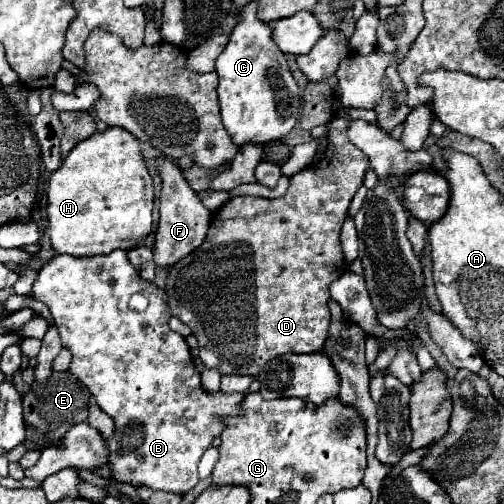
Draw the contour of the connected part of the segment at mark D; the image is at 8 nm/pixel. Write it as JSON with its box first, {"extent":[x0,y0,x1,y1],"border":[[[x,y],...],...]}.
{"extent":[166,117,368,375],"border":[[[334,117],[330,123],[330,135],[328,135],[328,151],[324,155],[322,161],[302,169],[300,173],[290,177],[290,187],[288,191],[280,197],[280,199],[260,199],[260,197],[232,197],[230,201],[226,201],[212,217],[210,229],[206,233],[204,243],[192,251],[190,255],[186,255],[184,259],[180,259],[176,265],[172,265],[168,269],[168,277],[166,277],[166,303],[170,307],[170,313],[178,319],[182,319],[182,323],[186,323],[192,329],[192,335],[198,339],[198,357],[200,361],[208,367],[208,369],[218,369],[220,375],[258,375],[262,371],[262,367],[272,361],[278,355],[284,353],[316,353],[324,347],[324,341],[328,337],[328,325],[330,325],[330,311],[328,311],[328,287],[332,281],[336,281],[338,277],[344,275],[346,271],[346,263],[344,263],[344,253],[340,247],[340,227],[346,219],[346,211],[350,207],[350,201],[356,193],[356,189],[362,185],[364,181],[364,173],[368,169],[368,159],[366,155],[354,147],[346,135],[346,123],[350,123],[350,119],[340,119]]]}

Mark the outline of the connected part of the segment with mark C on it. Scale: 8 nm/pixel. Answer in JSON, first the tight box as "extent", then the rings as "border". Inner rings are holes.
{"extent":[216,1,300,145],"border":[[[248,1],[236,15],[238,23],[230,33],[230,41],[222,55],[216,61],[216,73],[218,73],[218,99],[222,109],[222,121],[226,131],[230,133],[232,141],[236,145],[254,141],[254,143],[268,143],[274,139],[280,139],[290,133],[290,129],[296,125],[300,115],[300,89],[288,69],[286,55],[280,51],[280,47],[272,39],[272,27],[258,19],[258,3]]]}

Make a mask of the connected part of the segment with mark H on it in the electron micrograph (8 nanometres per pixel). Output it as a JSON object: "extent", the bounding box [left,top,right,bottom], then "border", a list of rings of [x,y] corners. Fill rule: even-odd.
{"extent":[46,129,152,257],"border":[[[106,129],[104,133],[94,133],[90,139],[78,143],[62,161],[60,169],[52,171],[50,175],[46,213],[52,249],[56,253],[68,253],[72,257],[108,255],[114,249],[130,251],[132,243],[142,241],[152,231],[152,203],[152,177],[148,175],[146,163],[142,161],[136,137],[126,129]]]}

